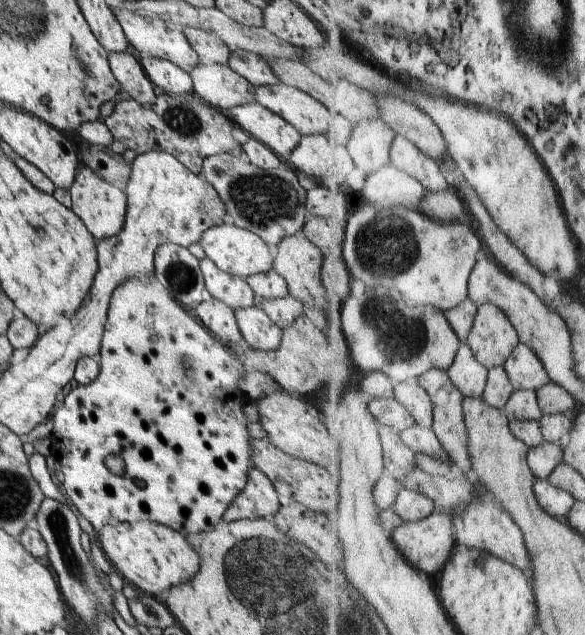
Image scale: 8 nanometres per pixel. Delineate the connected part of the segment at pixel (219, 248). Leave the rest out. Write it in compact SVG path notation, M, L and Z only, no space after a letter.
M236 224L212 226L202 234L199 241L206 257L215 266L230 275L247 278L254 274L264 273L273 269L274 259L268 244L251 231L242 229Z

